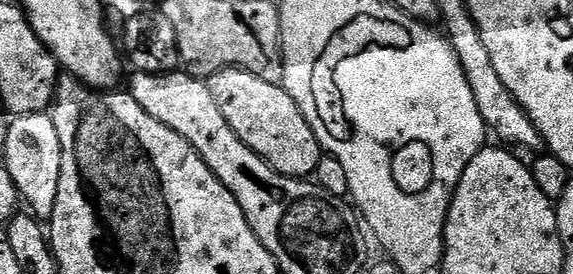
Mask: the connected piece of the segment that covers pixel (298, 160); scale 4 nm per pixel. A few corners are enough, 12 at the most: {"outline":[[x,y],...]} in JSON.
{"outline":[[238,67],[210,92],[271,169],[306,179],[324,159],[285,86]]}

